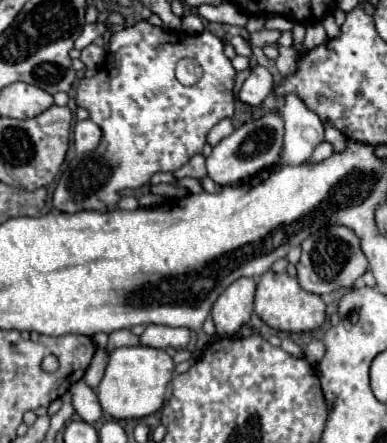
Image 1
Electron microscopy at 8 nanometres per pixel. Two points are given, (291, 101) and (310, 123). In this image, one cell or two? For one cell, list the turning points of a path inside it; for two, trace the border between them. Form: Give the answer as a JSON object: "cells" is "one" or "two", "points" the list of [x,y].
{"cells":"one","points":[[300,112]]}

